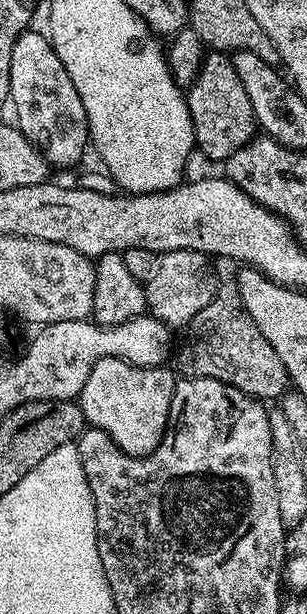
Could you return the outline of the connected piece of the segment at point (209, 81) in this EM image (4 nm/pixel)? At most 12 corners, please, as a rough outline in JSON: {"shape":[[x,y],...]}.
{"shape":[[227,53],[187,87],[195,149],[223,163],[257,137]]}

